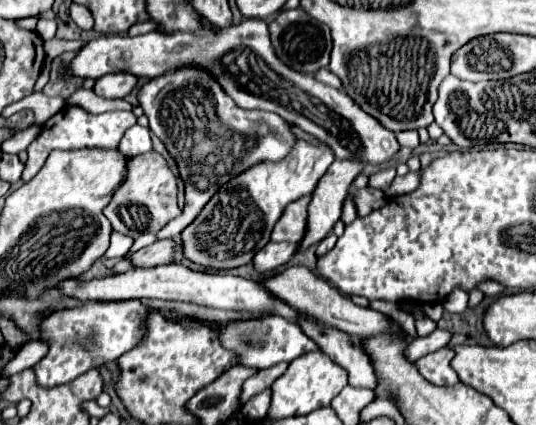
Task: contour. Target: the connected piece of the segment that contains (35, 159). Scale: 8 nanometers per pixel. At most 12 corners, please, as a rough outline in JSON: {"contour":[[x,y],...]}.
{"contour":[[67,106],[29,146],[23,182],[53,150],[117,150],[133,112]]}

